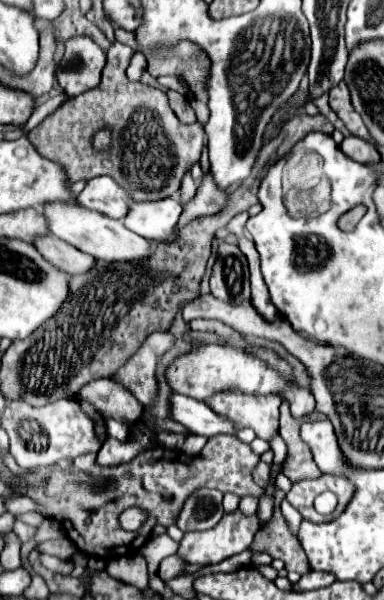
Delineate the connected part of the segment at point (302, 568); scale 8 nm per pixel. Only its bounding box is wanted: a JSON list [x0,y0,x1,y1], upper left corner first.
[250,509,310,575]

